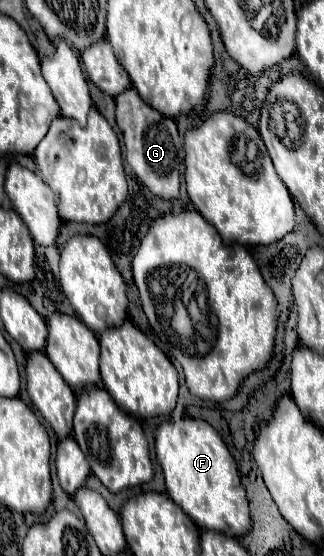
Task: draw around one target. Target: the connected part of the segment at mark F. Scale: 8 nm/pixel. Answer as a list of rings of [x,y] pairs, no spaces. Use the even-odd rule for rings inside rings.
[[[197,418],[163,422],[155,432],[155,444],[157,460],[165,474],[167,496],[171,496],[199,528],[223,532],[233,538],[239,538],[249,530],[249,504],[235,460],[211,424]]]

